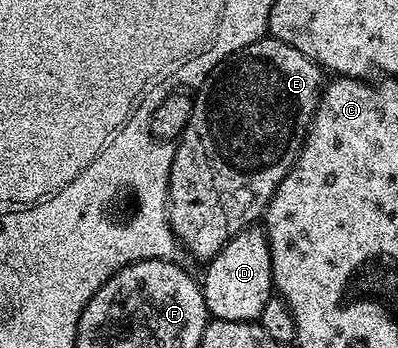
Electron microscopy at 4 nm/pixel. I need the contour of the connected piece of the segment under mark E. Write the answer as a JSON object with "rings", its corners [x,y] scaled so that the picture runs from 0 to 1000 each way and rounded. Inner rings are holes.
{"rings":[[[668,103],[641,115],[641,126],[621,126],[621,138],[590,149],[578,167],[550,181],[515,221],[515,233],[492,250],[495,284],[485,293],[485,319],[477,322],[475,342],[465,351],[465,376],[457,379],[455,399],[442,399],[425,497],[425,641],[435,658],[435,675],[445,681],[447,698],[462,716],[467,707],[490,739],[508,741],[508,747],[538,741],[593,672],[628,658],[643,641],[636,635],[643,626],[648,635],[663,618],[666,595],[676,589],[691,540],[701,540],[711,506],[721,506],[721,494],[744,471],[746,440],[756,434],[756,417],[766,408],[766,385],[786,353],[786,328],[796,319],[796,293],[812,267],[807,213],[812,216],[809,193],[771,161],[761,161],[751,138],[731,138],[731,126],[711,126],[711,115]]]}

